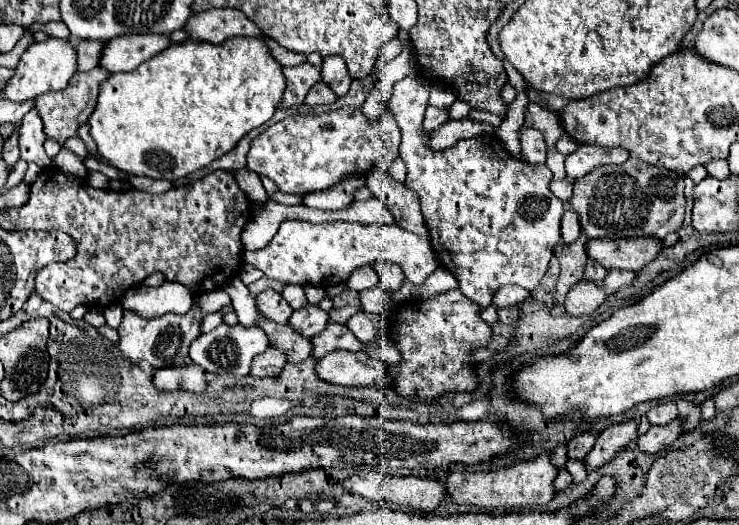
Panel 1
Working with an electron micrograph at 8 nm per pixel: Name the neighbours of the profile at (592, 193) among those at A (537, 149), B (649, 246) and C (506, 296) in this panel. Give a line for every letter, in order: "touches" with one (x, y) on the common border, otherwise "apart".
A: apart
B: touches (624, 237)
C: apart

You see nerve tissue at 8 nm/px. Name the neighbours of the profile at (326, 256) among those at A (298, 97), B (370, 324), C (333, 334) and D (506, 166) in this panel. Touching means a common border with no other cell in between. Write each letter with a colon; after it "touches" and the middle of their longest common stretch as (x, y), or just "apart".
A: apart
B: apart
C: apart
D: touches (433, 252)

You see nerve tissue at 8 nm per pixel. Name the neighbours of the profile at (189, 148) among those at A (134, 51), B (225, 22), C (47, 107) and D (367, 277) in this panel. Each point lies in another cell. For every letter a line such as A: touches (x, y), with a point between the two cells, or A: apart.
A: touches (141, 63)
B: touches (224, 42)
C: touches (97, 98)
D: apart

